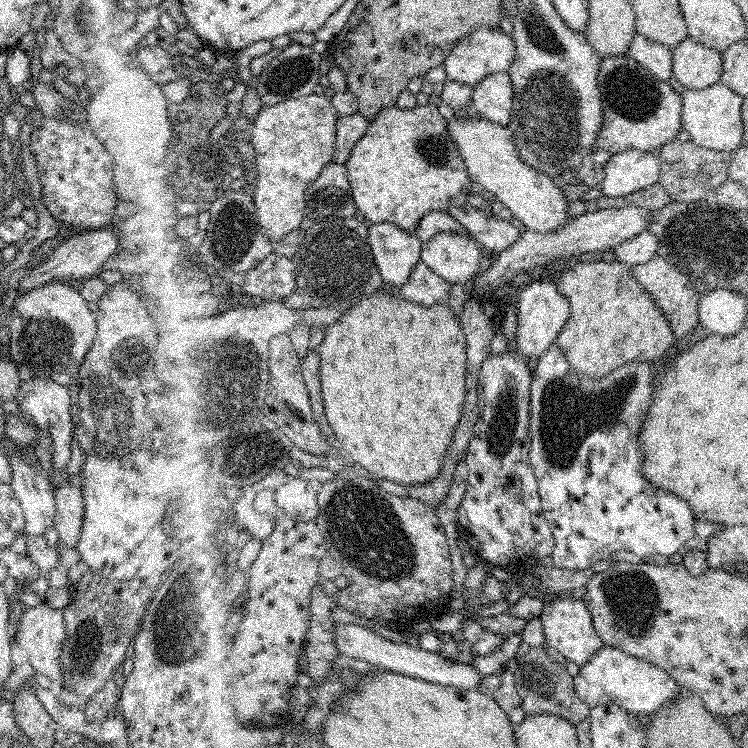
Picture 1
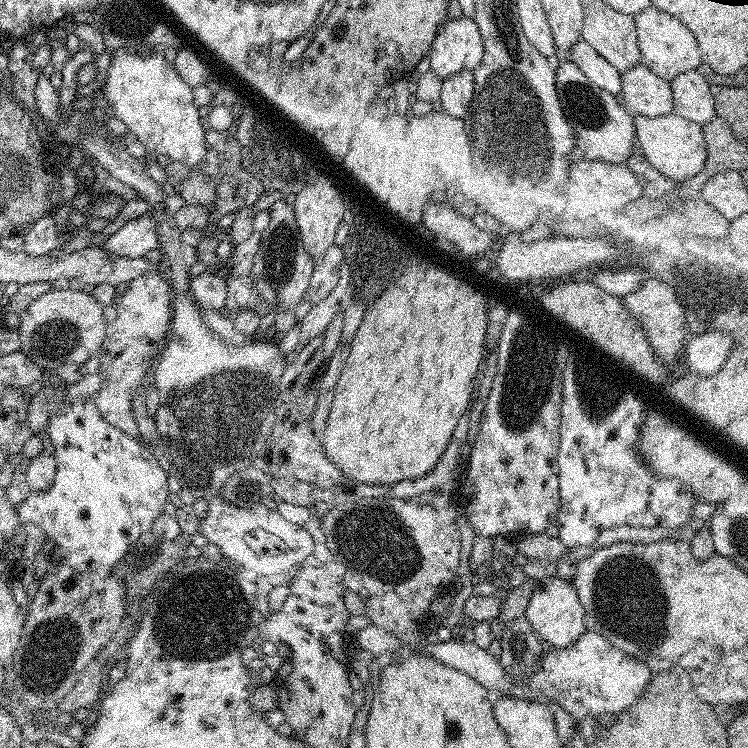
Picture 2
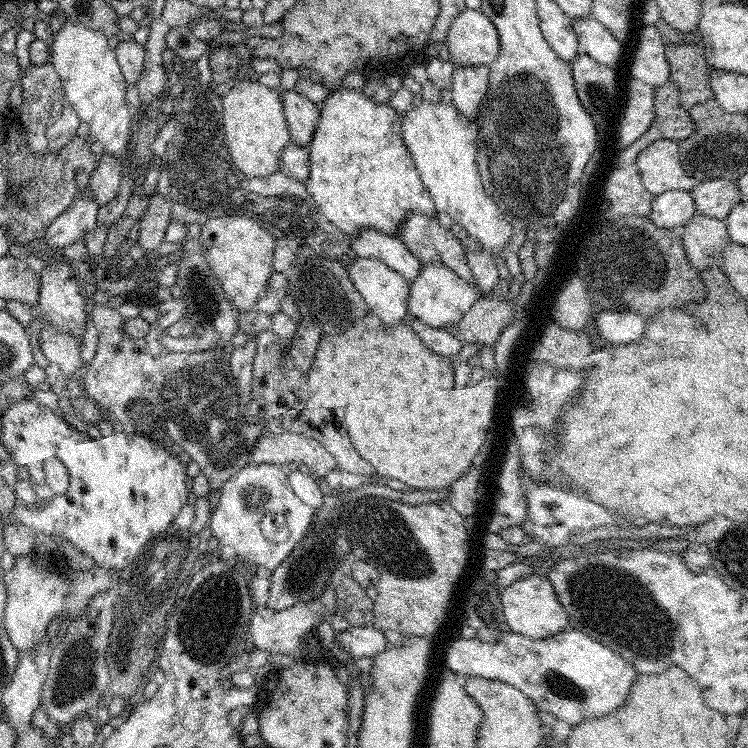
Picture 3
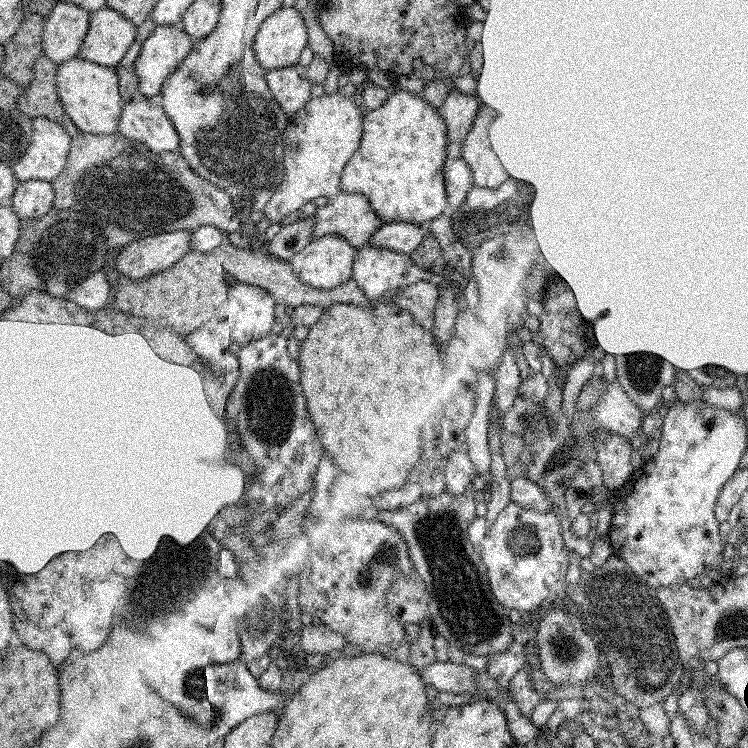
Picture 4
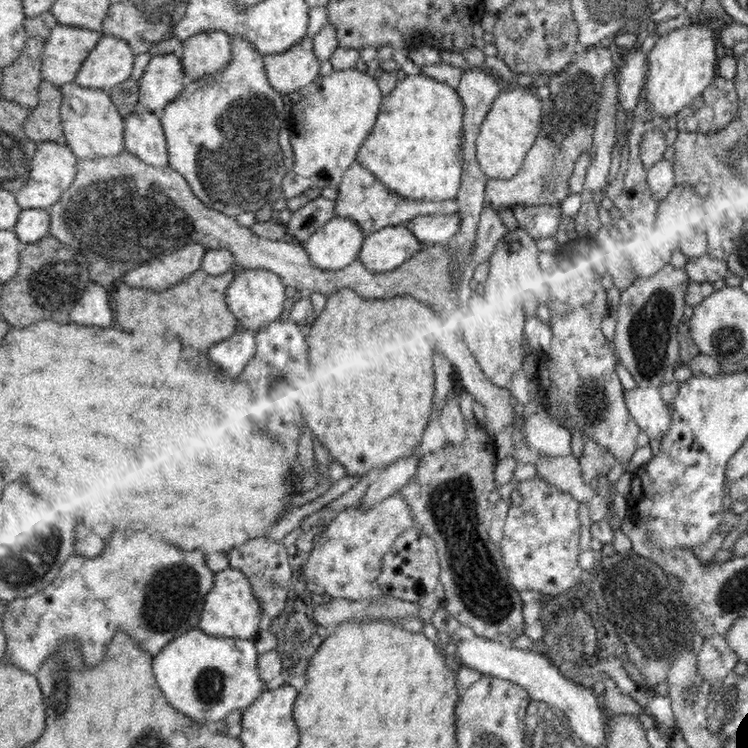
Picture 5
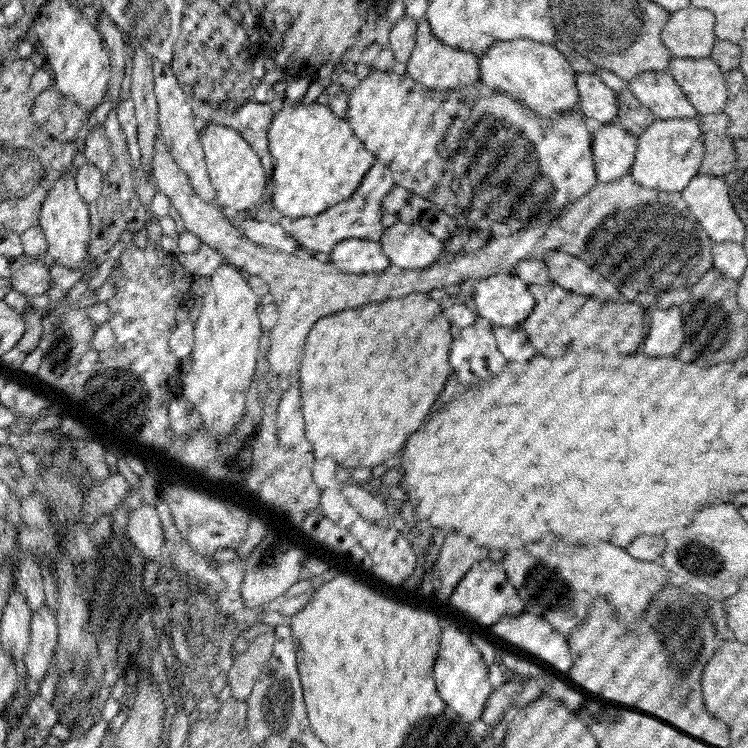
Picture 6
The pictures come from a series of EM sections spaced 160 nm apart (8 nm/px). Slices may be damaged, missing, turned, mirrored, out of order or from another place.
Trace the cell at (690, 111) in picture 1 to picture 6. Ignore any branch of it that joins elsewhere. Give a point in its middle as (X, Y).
(669, 156)

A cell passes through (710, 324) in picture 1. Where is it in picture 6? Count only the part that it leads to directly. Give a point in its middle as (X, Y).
(665, 333)

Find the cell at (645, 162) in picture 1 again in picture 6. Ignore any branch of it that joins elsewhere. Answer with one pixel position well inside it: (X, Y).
(614, 145)

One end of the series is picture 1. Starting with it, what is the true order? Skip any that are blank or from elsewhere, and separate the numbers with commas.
1, 2, 3, 4, 5, 6

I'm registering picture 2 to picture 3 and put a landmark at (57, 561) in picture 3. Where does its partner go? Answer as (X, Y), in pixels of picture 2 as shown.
(21, 550)

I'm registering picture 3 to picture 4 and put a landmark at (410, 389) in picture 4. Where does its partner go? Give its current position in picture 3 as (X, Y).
(337, 388)

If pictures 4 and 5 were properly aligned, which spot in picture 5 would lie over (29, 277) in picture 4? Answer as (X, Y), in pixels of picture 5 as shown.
(27, 300)

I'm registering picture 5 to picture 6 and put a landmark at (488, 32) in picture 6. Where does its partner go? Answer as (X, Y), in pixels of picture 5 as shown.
(251, 29)

